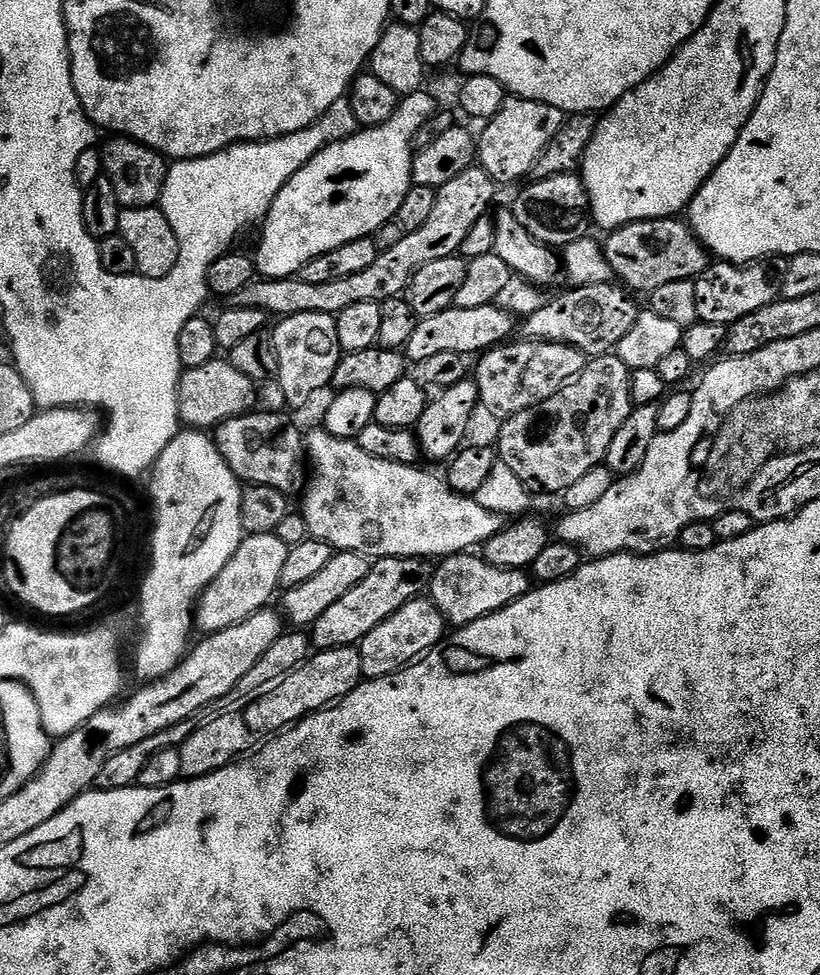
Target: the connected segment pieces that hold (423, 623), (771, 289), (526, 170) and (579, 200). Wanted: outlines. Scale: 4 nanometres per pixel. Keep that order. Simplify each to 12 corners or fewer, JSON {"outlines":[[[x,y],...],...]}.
{"outlines":[[[431,598],[406,602],[358,645],[364,680],[393,676],[445,639]],[[771,259],[709,263],[698,320],[727,326],[781,299]],[[509,95],[478,132],[500,186],[531,177],[565,112]],[[577,173],[532,180],[510,207],[553,250],[594,224]]]}

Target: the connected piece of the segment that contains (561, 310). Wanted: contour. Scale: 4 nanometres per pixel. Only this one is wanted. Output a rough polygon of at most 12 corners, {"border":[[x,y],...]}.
{"border":[[616,282],[551,297],[523,339],[609,355],[638,322],[637,297]]}

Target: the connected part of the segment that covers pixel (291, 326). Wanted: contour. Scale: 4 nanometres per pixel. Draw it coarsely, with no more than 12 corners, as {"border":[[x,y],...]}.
{"border":[[294,314],[271,329],[278,385],[304,408],[340,365],[336,316]]}

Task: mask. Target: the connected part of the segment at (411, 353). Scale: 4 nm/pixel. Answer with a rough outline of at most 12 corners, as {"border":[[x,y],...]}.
{"border":[[497,303],[417,319],[406,356],[475,357],[513,339],[517,317]]}

